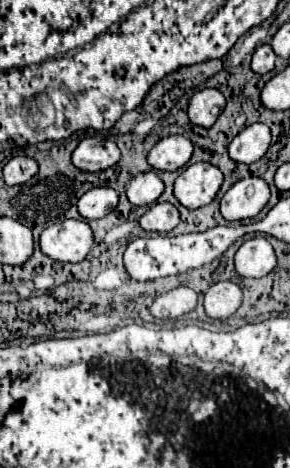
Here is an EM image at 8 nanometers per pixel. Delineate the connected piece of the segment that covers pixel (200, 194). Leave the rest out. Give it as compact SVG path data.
M198 162L188 166L174 182L174 196L176 200L186 208L202 208L210 204L220 190L222 184L222 172L208 164Z

